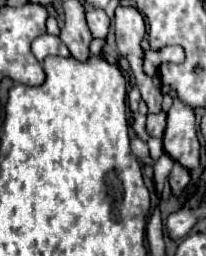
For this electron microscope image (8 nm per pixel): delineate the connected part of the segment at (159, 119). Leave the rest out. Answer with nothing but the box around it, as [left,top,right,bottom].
[147,111,165,139]

